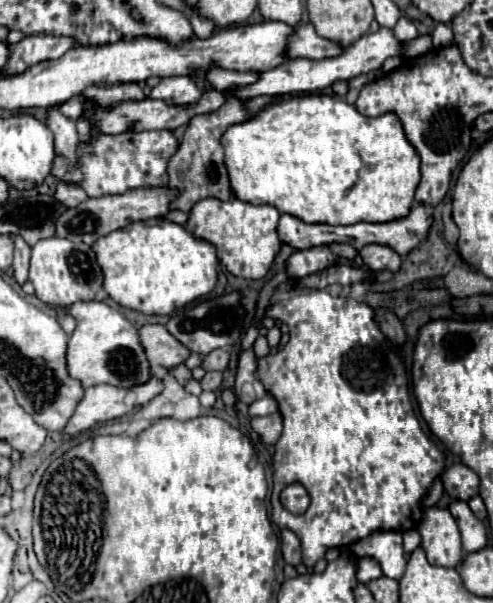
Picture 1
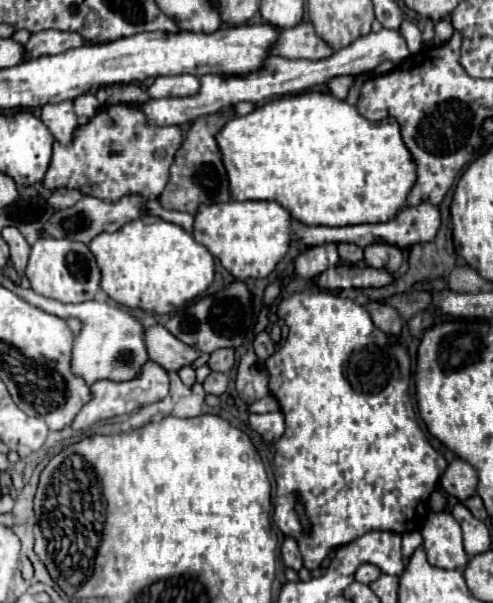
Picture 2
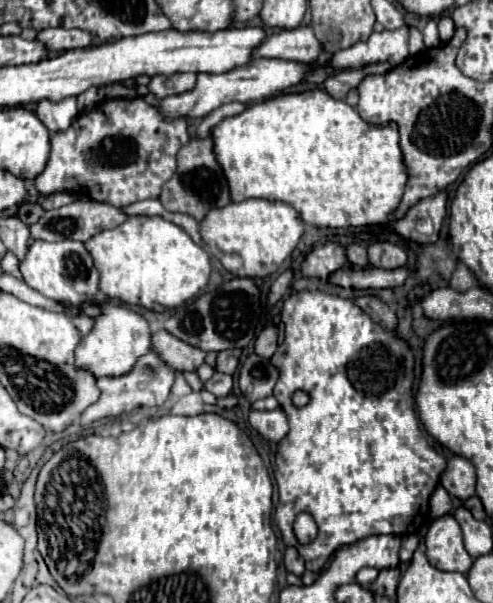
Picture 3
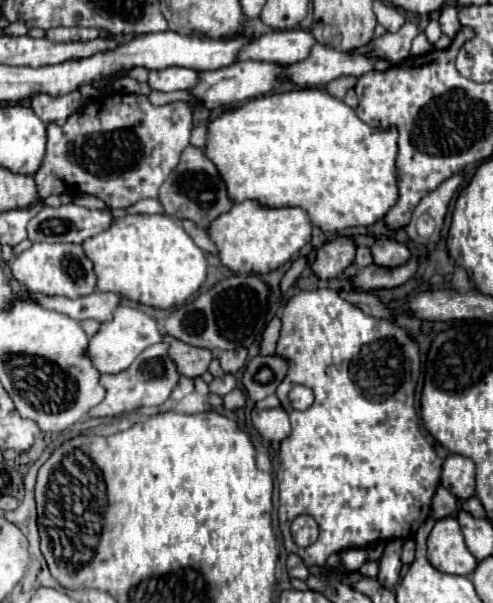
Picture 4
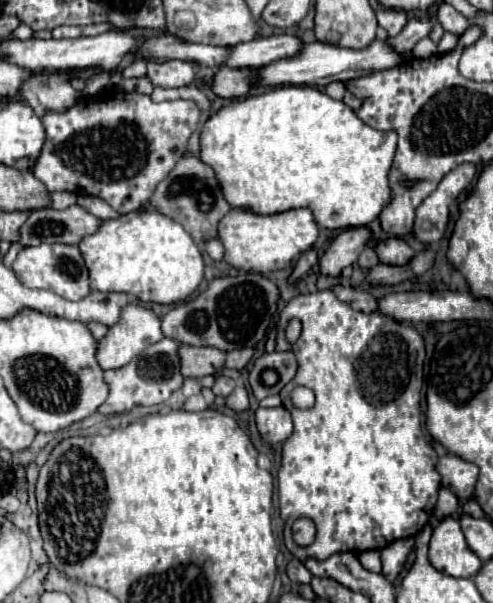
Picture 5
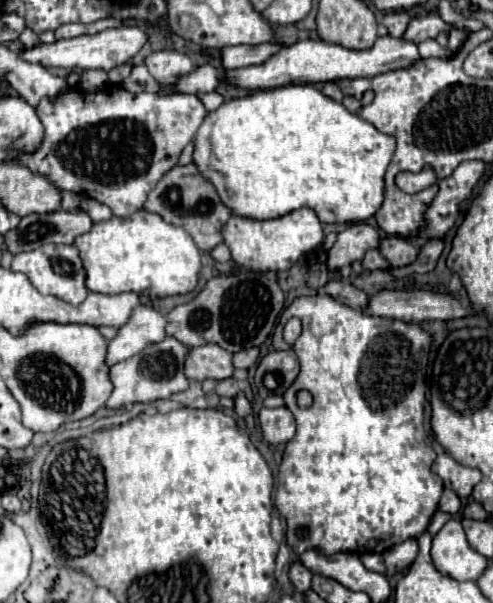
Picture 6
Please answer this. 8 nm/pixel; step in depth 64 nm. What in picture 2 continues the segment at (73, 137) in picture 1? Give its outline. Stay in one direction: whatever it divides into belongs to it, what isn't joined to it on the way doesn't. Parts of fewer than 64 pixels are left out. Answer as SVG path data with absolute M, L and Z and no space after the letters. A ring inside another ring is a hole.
M70 100L60 102L60 104L42 106L40 120L50 128L56 142L60 142L62 146L72 144L72 134L74 134L78 122L76 122L76 114L74 114L74 104Z

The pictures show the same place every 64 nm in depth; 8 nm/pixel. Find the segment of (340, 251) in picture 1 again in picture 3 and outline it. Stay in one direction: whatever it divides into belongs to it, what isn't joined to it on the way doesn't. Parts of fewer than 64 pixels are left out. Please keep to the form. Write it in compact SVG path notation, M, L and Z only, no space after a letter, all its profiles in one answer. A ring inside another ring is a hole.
M354 242L354 244L348 244L346 248L346 258L352 266L366 266L368 264L368 258L366 258L366 246L360 244L360 242Z

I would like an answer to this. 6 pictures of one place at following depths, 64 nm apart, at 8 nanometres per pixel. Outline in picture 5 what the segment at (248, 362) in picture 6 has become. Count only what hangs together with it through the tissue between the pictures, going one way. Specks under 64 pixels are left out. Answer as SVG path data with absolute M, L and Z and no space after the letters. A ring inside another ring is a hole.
M246 348L246 350L232 350L232 352L226 352L226 360L224 360L224 366L226 368L232 368L232 370L242 370L252 358L252 350Z

